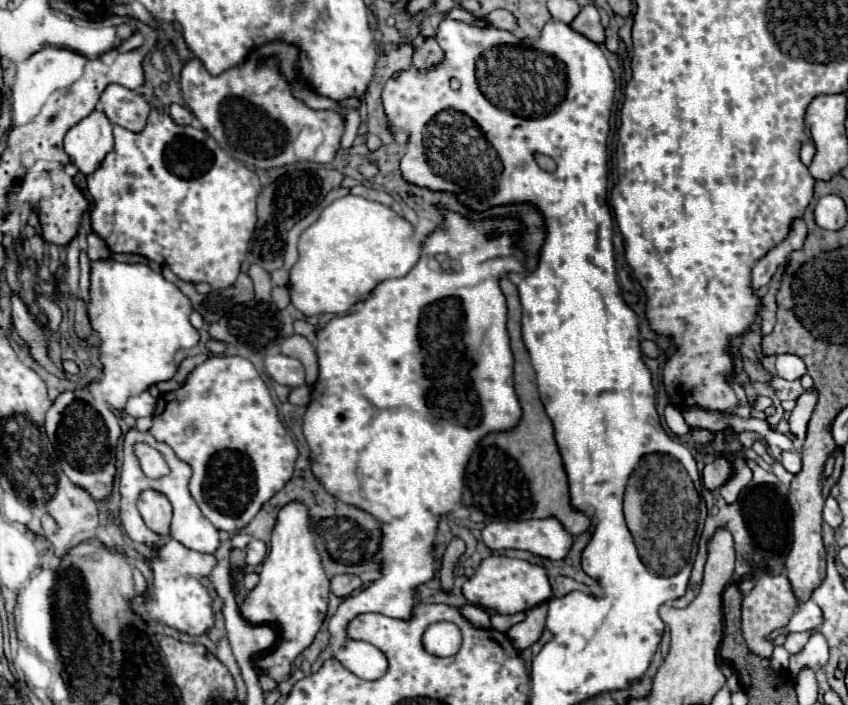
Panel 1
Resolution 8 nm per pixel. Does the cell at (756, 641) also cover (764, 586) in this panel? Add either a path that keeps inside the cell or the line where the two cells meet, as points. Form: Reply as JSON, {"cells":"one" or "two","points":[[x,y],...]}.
{"cells":"one","points":[[759,613]]}

